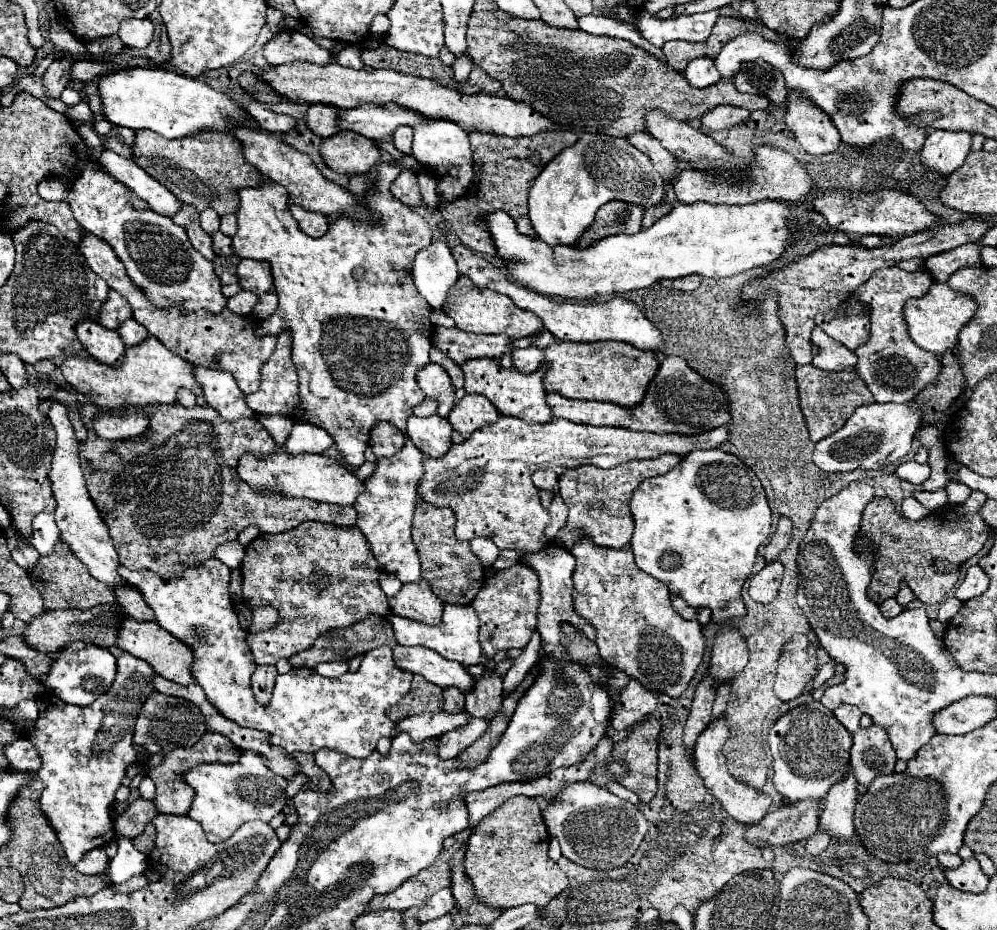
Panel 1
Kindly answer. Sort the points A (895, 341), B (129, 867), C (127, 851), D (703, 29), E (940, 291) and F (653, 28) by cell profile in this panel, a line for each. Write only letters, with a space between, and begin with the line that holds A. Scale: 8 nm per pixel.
A
B C
D F
E

